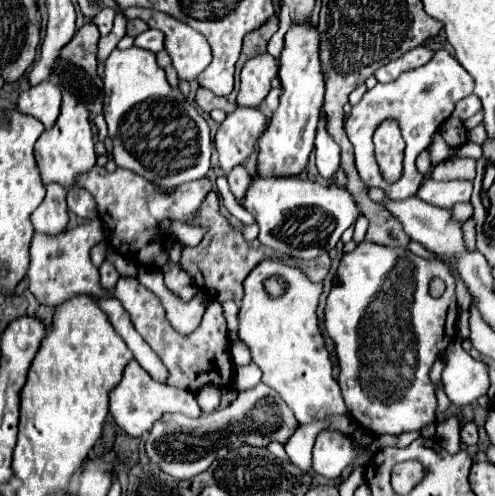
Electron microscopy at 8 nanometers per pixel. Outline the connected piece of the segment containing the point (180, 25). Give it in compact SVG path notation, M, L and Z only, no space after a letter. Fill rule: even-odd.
M136 6L128 8L124 16L126 20L140 18L150 28L164 32L166 36L164 46L174 62L174 68L180 80L194 80L210 64L210 46L206 38L200 32L196 32L194 28L190 28L188 24L172 16L166 16L158 10L136 8Z

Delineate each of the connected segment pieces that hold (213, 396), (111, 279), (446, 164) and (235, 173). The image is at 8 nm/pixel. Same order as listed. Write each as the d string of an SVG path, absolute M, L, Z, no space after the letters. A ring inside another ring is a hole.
M208 384L206 388L202 388L202 392L196 394L198 404L202 408L202 412L214 412L220 404L220 388L214 388L214 384Z
M104 262L98 270L100 270L100 286L104 290L112 292L114 286L116 286L116 282L118 282L118 278L120 278L120 274L116 272L116 268L110 262Z
M450 158L440 162L434 170L432 170L432 178L440 180L440 182L448 182L448 180L474 180L476 176L476 160L472 158Z
M238 166L238 168L234 168L234 170L228 172L230 190L232 190L232 194L236 196L238 202L242 202L242 198L244 198L244 194L246 194L246 188L250 186L250 180L252 180L252 178L250 178L250 174L246 172L244 166Z

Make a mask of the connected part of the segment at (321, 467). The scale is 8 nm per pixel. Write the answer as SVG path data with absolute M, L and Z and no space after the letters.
M322 430L316 436L316 444L312 450L312 470L324 478L338 478L342 470L356 460L356 450L350 436Z

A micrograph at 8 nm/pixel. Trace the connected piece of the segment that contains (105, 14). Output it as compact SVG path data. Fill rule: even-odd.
M104 8L102 12L96 14L96 18L92 18L92 22L98 26L100 30L100 36L108 36L110 34L110 28L112 28L112 20L114 20L116 12L110 10L110 8Z

